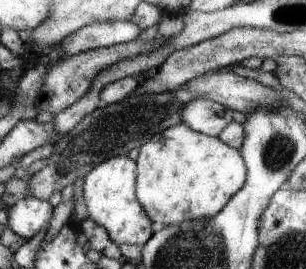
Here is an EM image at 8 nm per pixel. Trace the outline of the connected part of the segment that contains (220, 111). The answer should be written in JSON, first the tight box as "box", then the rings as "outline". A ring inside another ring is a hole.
{"box":[181,99,233,137],"outline":[[[195,99],[181,110],[181,122],[193,131],[218,137],[221,130],[233,122],[233,110],[211,100]]]}

